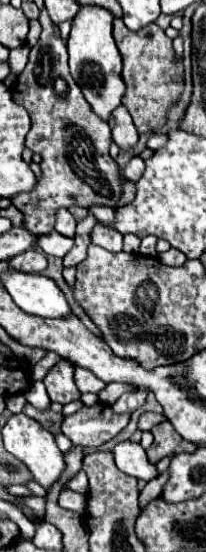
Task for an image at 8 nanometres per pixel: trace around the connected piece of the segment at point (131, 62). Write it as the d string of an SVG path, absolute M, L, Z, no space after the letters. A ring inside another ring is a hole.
M114 19L114 39L122 55L122 79L126 83L124 105L140 133L158 131L166 123L168 107L180 97L184 87L182 63L174 63L172 39L168 39L156 23L150 23L140 31L130 31L122 19Z

